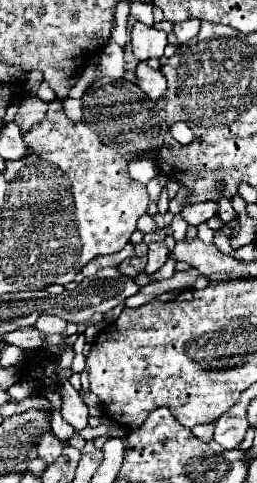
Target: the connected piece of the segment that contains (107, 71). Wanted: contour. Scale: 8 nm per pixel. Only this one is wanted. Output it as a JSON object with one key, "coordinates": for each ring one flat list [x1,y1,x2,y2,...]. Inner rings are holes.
{"coordinates":[[109,41,100,53,99,71,101,77,111,77,115,80,123,78,124,67,124,50,117,43]]}

